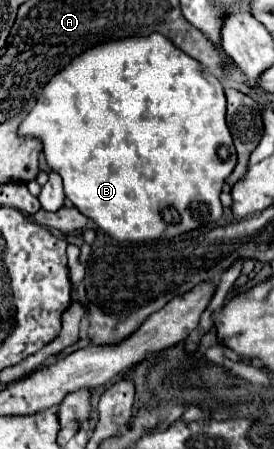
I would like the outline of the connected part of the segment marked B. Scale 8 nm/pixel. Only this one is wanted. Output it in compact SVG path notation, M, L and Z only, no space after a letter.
M147 35L147 37L129 37L129 39L115 39L105 41L101 45L91 47L89 51L83 51L75 59L71 59L69 65L65 65L53 79L45 85L45 91L37 99L35 107L29 111L29 115L21 121L19 131L21 137L33 137L41 141L45 161L51 171L59 173L65 187L65 197L91 221L95 221L105 233L109 233L117 241L149 241L149 239L171 239L175 235L181 235L185 231L209 225L217 221L223 213L223 205L219 201L221 187L225 183L225 177L233 171L237 163L235 147L231 141L231 133L225 121L225 93L221 81L215 77L205 77L205 71L201 65L185 55L181 49L173 47L169 39L163 35Z

